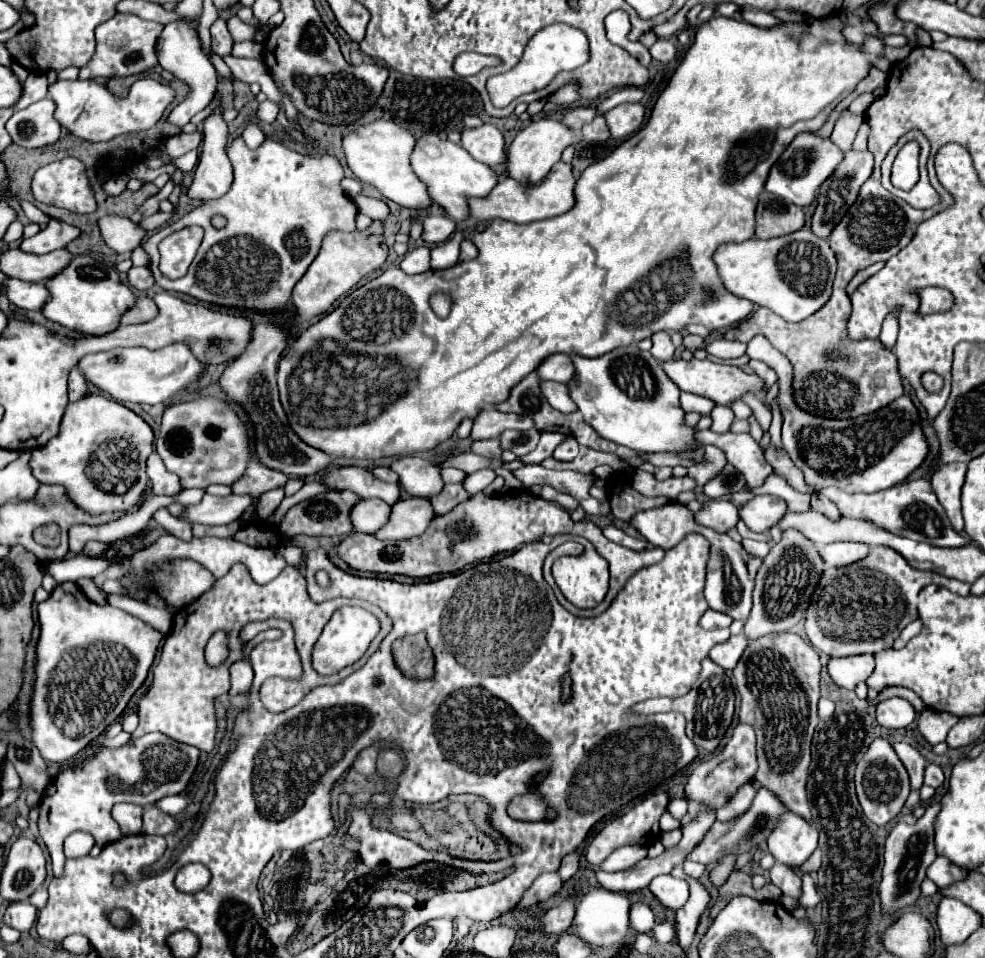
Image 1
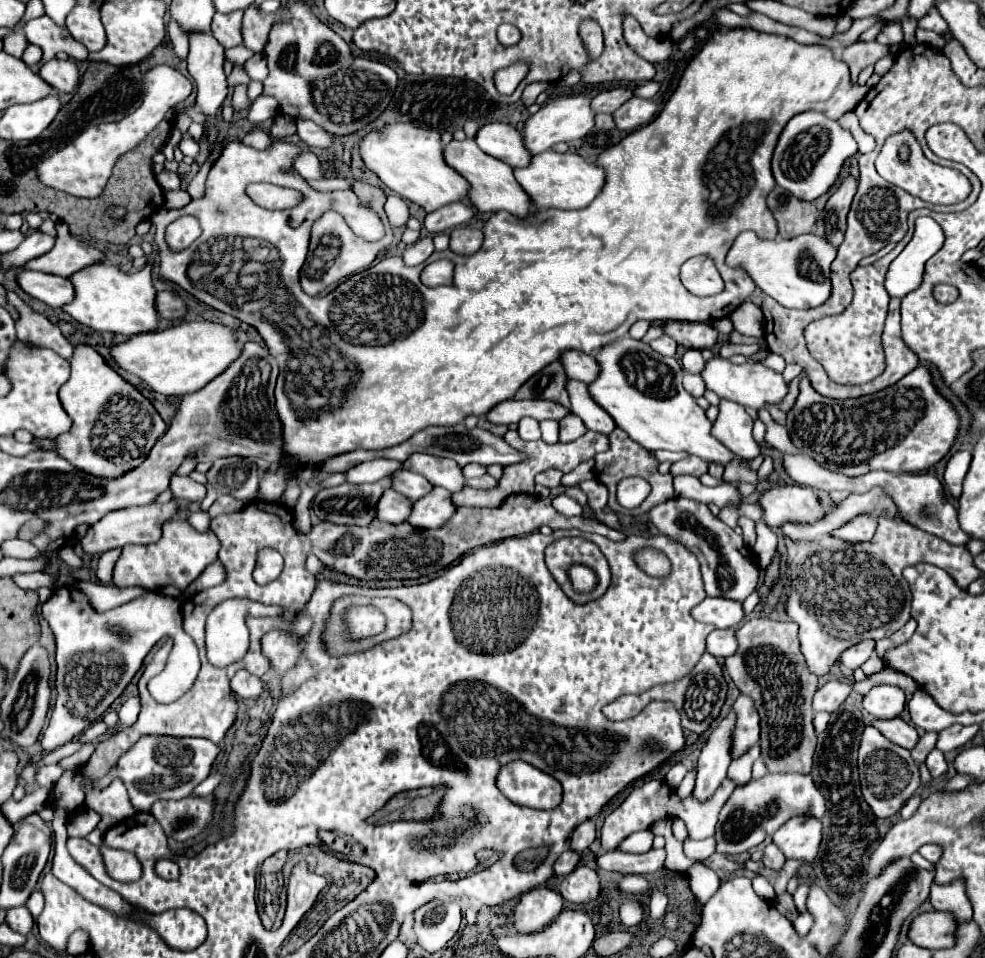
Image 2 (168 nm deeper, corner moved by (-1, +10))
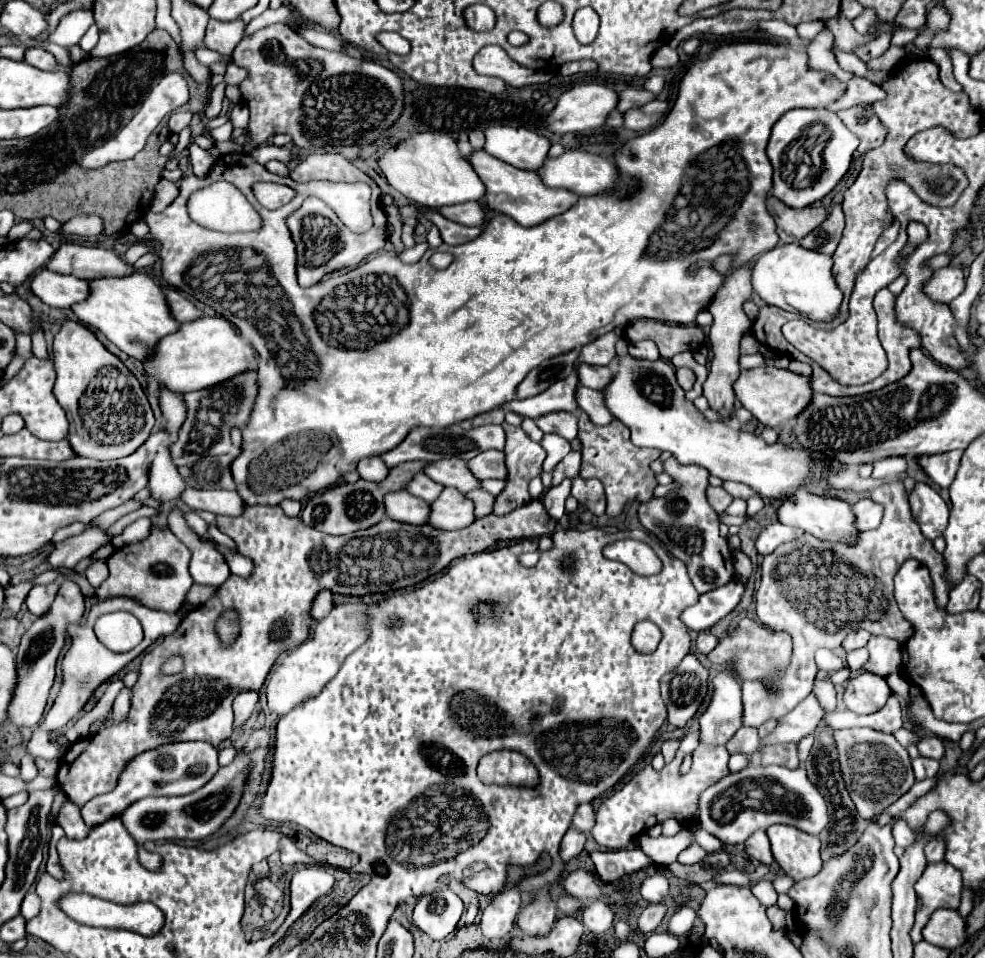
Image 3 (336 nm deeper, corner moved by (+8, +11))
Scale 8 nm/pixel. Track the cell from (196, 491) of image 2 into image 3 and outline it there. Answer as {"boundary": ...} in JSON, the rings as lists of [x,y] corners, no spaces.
{"boundary":[[[186,489],[182,493],[182,501],[196,509],[196,511],[212,511],[216,515],[230,515],[238,517],[246,503],[236,491],[198,491],[198,489]]]}

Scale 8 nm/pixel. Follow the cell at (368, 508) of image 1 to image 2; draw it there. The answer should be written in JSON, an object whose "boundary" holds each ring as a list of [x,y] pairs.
{"boundary":[[[387,490],[387,492],[383,492],[383,498],[379,498],[375,512],[381,522],[401,524],[411,512],[411,500],[397,494],[395,490]]]}

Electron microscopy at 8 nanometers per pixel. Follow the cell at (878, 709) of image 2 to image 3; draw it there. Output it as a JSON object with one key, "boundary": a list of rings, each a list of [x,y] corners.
{"boundary":[[[858,673],[846,681],[844,703],[858,715],[876,713],[890,697],[890,687],[884,677],[876,673]]]}

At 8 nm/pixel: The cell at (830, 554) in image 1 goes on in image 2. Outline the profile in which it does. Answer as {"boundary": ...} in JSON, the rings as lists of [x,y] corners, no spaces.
{"boundary":[[[857,516],[845,526],[833,530],[831,536],[843,538],[847,542],[867,542],[873,538],[875,528],[877,528],[877,520],[873,516]]]}

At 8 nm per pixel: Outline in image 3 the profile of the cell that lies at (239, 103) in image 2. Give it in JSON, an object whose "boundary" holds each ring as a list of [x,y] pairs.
{"boundary":[[[238,103],[238,105],[232,107],[232,111],[230,111],[230,123],[234,127],[244,129],[244,133],[248,133],[248,109],[246,109],[244,103]]]}

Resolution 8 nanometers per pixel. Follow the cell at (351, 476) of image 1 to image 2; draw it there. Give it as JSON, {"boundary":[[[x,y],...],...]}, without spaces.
{"boundary":[[[401,468],[399,472],[393,472],[389,478],[391,478],[391,488],[395,488],[395,492],[399,492],[405,498],[411,498],[411,500],[425,496],[433,488],[423,476],[409,472],[405,468]]]}

